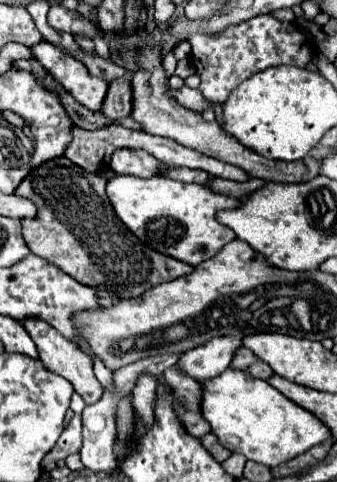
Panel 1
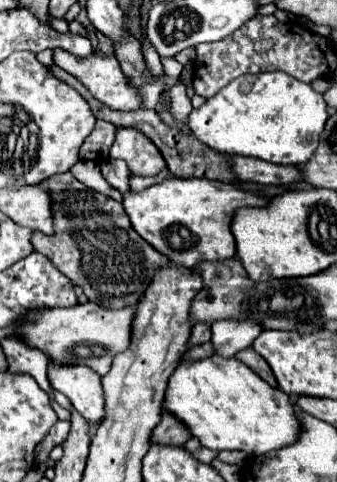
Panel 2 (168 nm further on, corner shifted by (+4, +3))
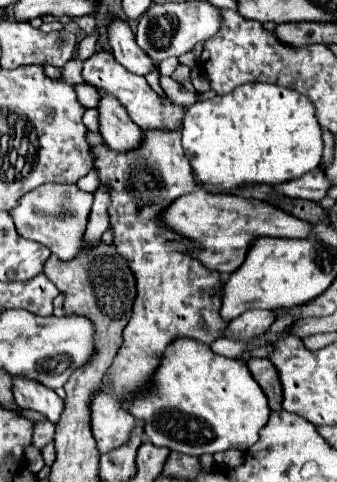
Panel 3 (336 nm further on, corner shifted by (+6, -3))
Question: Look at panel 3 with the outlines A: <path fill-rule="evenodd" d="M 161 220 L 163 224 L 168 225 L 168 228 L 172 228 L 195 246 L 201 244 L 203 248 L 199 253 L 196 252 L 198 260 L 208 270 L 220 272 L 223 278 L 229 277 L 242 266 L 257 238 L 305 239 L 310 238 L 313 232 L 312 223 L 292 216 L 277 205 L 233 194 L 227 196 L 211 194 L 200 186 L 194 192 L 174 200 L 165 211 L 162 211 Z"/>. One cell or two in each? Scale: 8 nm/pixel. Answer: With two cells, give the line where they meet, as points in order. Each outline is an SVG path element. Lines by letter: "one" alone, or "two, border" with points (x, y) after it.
A: one

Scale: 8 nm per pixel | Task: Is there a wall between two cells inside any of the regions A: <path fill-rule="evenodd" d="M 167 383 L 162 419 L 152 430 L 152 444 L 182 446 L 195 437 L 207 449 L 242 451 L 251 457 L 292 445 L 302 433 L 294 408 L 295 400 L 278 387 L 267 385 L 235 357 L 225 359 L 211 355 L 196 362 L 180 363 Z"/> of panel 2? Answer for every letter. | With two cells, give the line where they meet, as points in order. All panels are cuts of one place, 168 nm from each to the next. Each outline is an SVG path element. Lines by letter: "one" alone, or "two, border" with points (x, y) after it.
A: two, border (163, 409), (169, 410), (190, 431), (192, 436)

